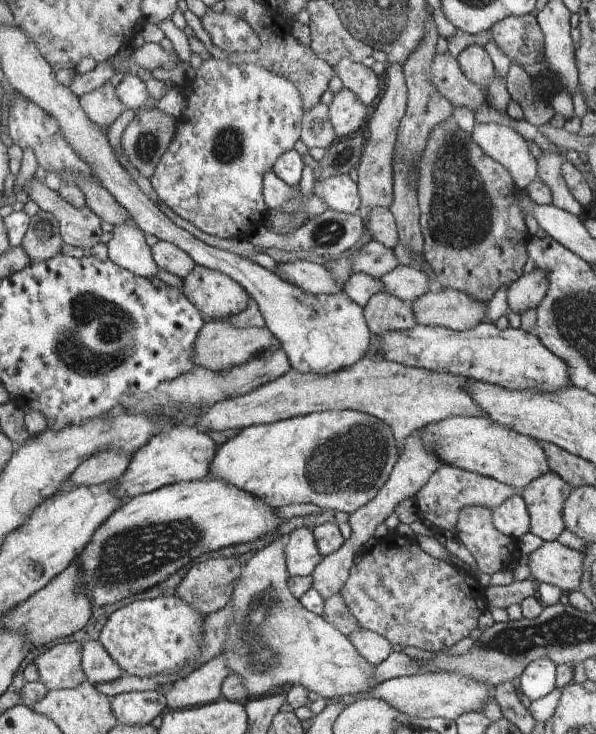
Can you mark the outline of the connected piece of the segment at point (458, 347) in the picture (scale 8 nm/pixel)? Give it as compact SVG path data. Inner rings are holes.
M484 322L465 331L416 324L410 330L384 332L382 336L373 336L369 348L372 346L382 352L386 361L502 385L510 390L538 388L542 392L554 392L558 388L571 385L566 361L550 352L538 337L521 328L508 327L499 330L492 322Z

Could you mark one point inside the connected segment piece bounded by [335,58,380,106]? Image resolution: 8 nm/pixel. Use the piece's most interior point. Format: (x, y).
(355, 76)

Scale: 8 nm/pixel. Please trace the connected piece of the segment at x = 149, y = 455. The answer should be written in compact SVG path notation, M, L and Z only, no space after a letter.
M174 424L164 428L153 436L144 447L132 454L128 470L117 480L114 486L114 496L124 504L135 496L157 491L159 488L178 484L180 481L195 481L210 476L210 466L217 454L217 445L211 437L197 426Z

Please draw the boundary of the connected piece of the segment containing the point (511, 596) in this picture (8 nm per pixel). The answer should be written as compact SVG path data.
M534 578L516 580L509 585L486 586L486 596L490 600L490 606L507 609L513 605L520 604L526 596L534 597L536 586L532 582Z

